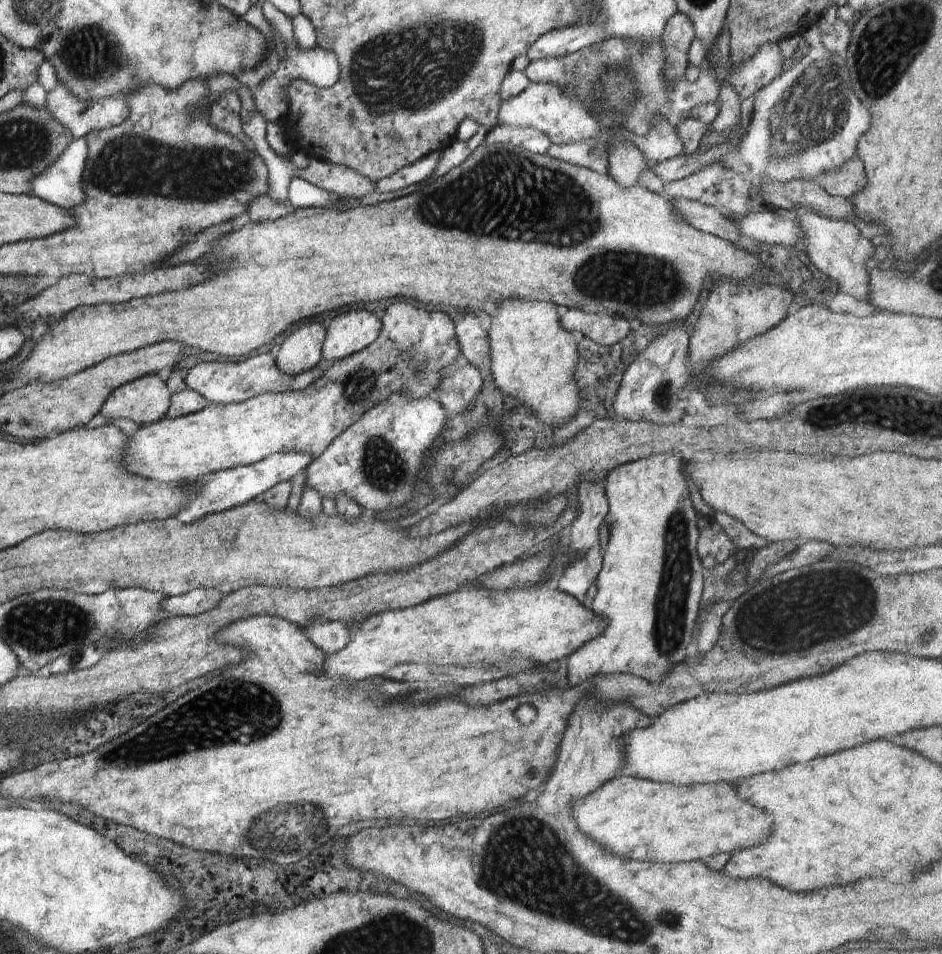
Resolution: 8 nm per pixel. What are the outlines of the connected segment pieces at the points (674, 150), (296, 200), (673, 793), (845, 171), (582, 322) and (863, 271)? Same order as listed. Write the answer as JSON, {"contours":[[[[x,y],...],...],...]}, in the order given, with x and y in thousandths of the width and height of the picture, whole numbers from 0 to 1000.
{"contours":[[[[705,122],[699,132],[686,142],[686,147],[675,149],[675,153],[688,169],[699,171],[728,160],[727,153],[720,143],[717,131],[711,130]]],[[[310,186],[307,193],[305,209],[314,219],[324,219],[327,217],[342,219],[370,219],[374,217],[368,208],[355,204],[347,199],[342,199],[329,190],[318,186]]],[[[656,813],[642,820],[619,838],[608,840],[608,858],[613,867],[630,883],[643,887],[656,897],[690,904],[730,904],[747,901],[764,893],[781,893],[800,889],[820,874],[820,853],[811,847],[796,843],[773,820],[762,822],[719,823],[697,821],[673,813]]],[[[909,166],[899,169],[890,178],[879,179],[865,186],[863,191],[868,192],[882,205],[902,209],[918,198],[920,182],[916,170]]],[[[603,324],[594,338],[602,347],[616,347],[641,364],[657,360],[670,346],[662,332],[621,328],[614,324]]],[[[844,217],[839,221],[847,225],[855,262],[864,279],[874,285],[876,295],[913,317],[923,317],[924,282],[920,275],[928,268],[927,254],[919,251],[904,232],[880,230],[854,217]]]]}

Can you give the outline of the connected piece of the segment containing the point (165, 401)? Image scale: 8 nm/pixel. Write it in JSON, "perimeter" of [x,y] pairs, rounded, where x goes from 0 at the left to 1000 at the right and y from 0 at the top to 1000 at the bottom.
{"perimeter":[[[157,393],[120,409],[106,433],[115,440],[136,438],[156,445],[175,437],[182,414],[168,393]]]}

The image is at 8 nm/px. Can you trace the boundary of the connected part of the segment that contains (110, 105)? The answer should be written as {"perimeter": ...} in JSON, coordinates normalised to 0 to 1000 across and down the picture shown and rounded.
{"perimeter":[[[64,88],[56,95],[50,97],[50,106],[47,113],[53,116],[55,122],[62,125],[63,129],[72,133],[81,146],[90,144],[98,137],[116,135],[117,133],[130,130],[137,121],[134,102],[125,100],[122,103],[117,102],[101,106],[88,106],[77,102],[75,96]]]}

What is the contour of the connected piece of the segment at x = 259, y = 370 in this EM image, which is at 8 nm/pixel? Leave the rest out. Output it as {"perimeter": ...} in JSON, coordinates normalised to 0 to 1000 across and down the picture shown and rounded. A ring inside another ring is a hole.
{"perimeter":[[[291,369],[264,373],[254,379],[210,379],[195,396],[196,404],[203,410],[213,413],[219,419],[229,423],[256,422],[280,412],[300,412],[317,410],[331,403],[355,378],[342,376],[333,387],[314,394],[301,392],[292,381]]]}

